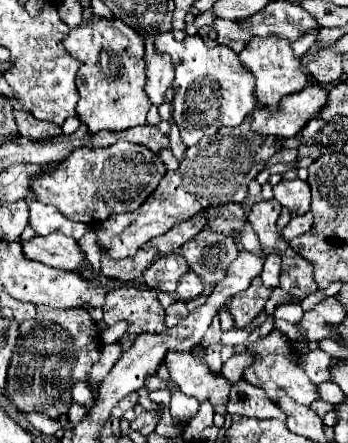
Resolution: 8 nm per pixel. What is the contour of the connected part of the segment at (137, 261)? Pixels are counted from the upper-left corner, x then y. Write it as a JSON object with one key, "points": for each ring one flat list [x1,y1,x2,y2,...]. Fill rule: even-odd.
{"points":[[150,248,150,250,138,250,132,258,124,258,124,260,114,260,108,258,108,252,102,252,102,274,106,278,118,280,122,284,136,280,138,276,144,274,144,270,158,258,158,250]]}

